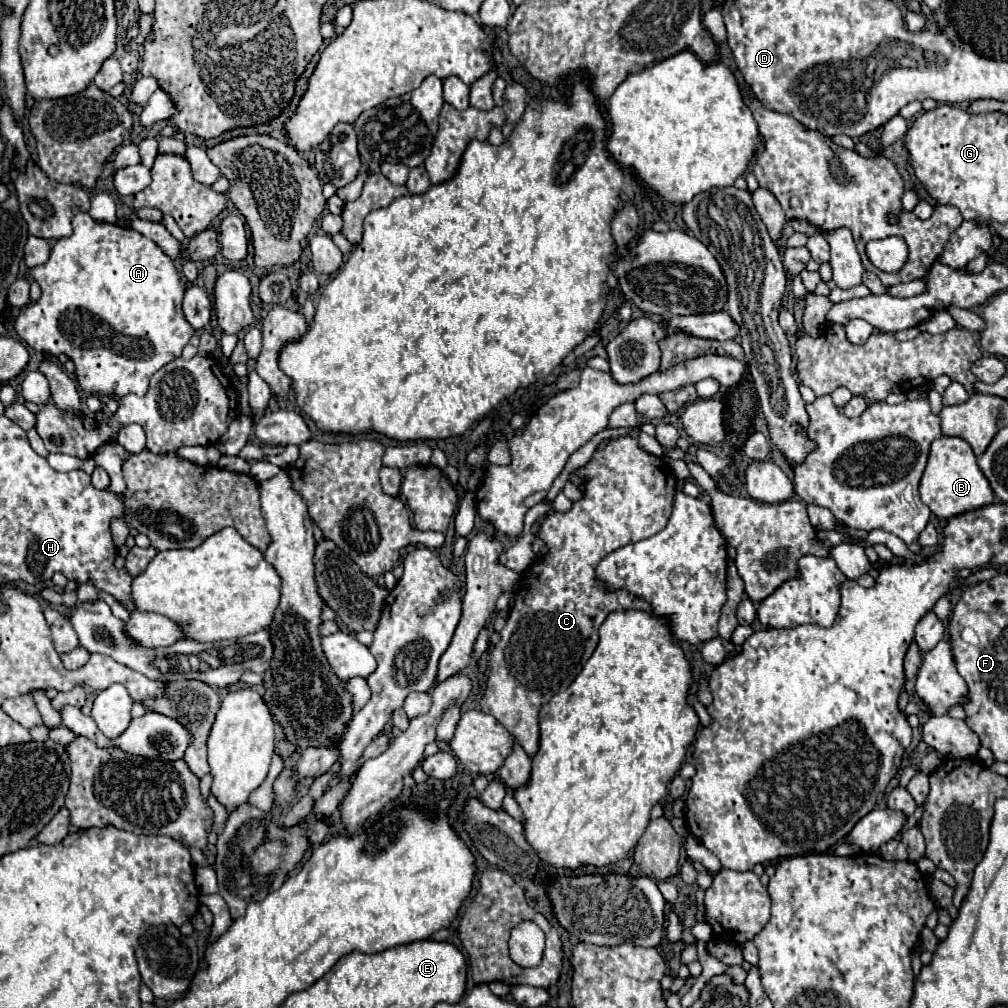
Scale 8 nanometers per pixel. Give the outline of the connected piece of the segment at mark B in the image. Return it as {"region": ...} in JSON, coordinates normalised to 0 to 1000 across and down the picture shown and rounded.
{"region":[[[933,433],[925,438],[921,460],[913,476],[913,496],[935,516],[958,506],[978,502],[986,496],[984,484],[968,460],[962,440],[950,433]]]}

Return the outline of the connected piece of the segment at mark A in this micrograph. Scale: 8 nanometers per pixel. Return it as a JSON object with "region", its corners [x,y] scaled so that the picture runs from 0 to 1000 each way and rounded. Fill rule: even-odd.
{"region":[[[87,210],[75,212],[71,216],[71,224],[73,232],[52,244],[48,260],[30,268],[32,276],[42,286],[42,294],[38,300],[20,308],[14,323],[16,331],[34,347],[42,347],[52,353],[65,351],[71,355],[75,361],[77,383],[85,391],[121,395],[131,389],[135,393],[143,393],[149,373],[177,355],[192,331],[192,325],[181,312],[183,286],[179,272],[171,256],[167,256],[153,238],[131,226],[95,220]]]}

